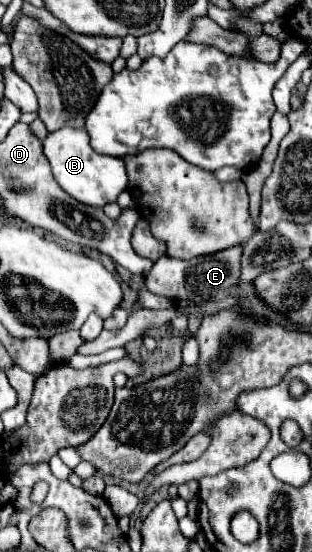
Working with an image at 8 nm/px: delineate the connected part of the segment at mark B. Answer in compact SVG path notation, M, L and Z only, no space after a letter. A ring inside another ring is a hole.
M60 128L56 132L50 132L44 142L44 156L48 158L52 166L52 174L56 182L62 186L64 192L68 192L72 198L86 202L88 206L102 208L108 202L114 202L116 196L128 186L128 178L124 174L124 162L114 156L98 154L88 144L88 134L84 128Z

